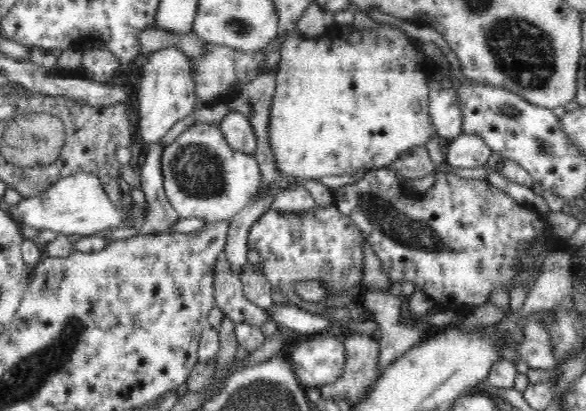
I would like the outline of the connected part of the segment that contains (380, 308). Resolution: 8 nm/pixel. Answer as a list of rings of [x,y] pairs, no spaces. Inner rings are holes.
[[[367,290],[363,294],[364,307],[370,312],[380,329],[379,370],[387,371],[395,358],[407,352],[413,344],[417,344],[423,331],[417,326],[407,327],[399,323],[405,307],[404,296],[394,292],[375,292]]]

